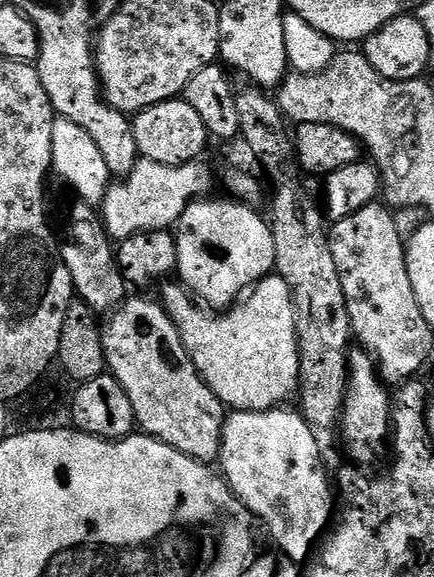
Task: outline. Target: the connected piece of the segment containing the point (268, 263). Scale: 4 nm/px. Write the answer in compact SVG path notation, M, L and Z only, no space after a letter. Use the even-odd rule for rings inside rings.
M234 197L215 198L197 199L187 206L185 213L181 213L179 222L173 231L175 244L177 245L177 275L182 286L188 292L198 296L208 308L227 309L244 293L250 292L255 284L260 283L275 271L277 249L273 245L270 222L264 216L262 219L255 212L258 210L254 206L240 203Z

